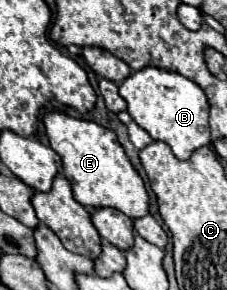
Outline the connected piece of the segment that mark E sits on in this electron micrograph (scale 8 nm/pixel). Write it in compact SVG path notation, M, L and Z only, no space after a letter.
M59 111L45 113L43 125L49 147L61 157L61 173L71 183L73 197L83 207L113 207L131 219L149 213L149 195L145 183L129 163L123 147L117 143L117 135L111 129L105 129L93 121L69 117Z

